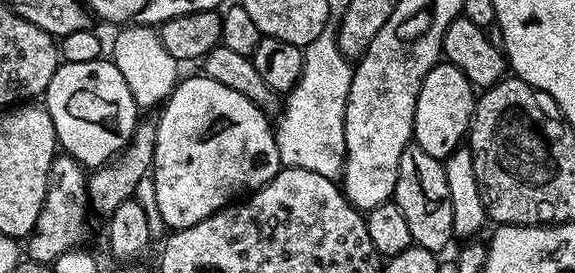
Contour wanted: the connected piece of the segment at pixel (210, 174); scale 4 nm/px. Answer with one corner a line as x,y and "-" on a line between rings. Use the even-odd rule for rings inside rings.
197,73
194,79
182,78
178,82
165,99
164,109
161,119
156,120
157,140
151,178
155,185
155,201
159,201
159,213
166,228
179,231
211,217
238,197
271,182
281,170
277,136
270,116
247,101
243,93
235,93
235,89
227,89
227,85
219,85
219,81
211,81
205,74

